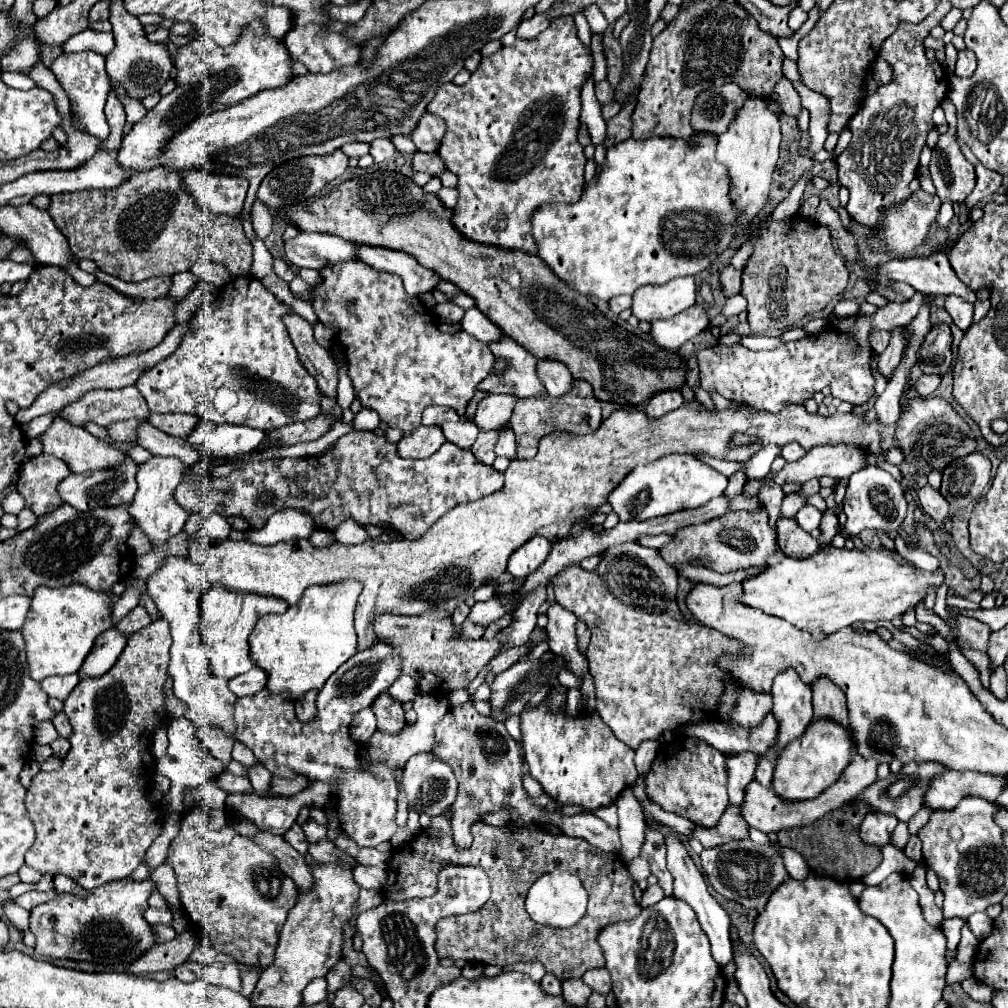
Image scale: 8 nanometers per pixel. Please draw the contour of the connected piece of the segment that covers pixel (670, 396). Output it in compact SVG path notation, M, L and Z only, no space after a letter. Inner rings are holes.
M664 390L664 392L658 392L650 398L648 406L646 406L646 414L652 416L652 418L658 418L658 416L664 416L676 408L680 408L684 402L680 390Z

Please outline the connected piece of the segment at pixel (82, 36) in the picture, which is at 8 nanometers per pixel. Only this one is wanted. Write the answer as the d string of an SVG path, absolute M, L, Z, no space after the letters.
M88 28L86 32L80 32L72 36L64 44L64 52L82 52L82 50L100 50L100 52L112 52L114 48L114 36L112 32L96 32Z

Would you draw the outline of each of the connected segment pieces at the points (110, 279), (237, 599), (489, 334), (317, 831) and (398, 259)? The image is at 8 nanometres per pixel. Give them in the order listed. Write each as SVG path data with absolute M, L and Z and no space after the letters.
M98 270L96 278L104 284L116 288L118 292L132 296L132 298L160 298L160 296L166 296L172 288L170 286L172 276L154 276L154 278L148 278L148 280L142 280L142 282L124 282L116 276L110 276L110 274Z
M212 586L200 598L200 634L202 646L208 654L210 668L214 676L232 680L238 674L244 674L254 668L248 652L248 636L254 630L256 622L264 614L284 614L288 604L274 596L258 596L258 594L240 594L226 592L222 586Z
M468 308L462 320L462 328L476 336L476 340L490 344L492 340L500 340L500 336L504 336L504 332L500 332L500 328L496 328L496 324L492 324L492 320L488 320L478 308Z
M308 818L306 822L304 822L304 832L306 832L306 838L308 838L308 842L316 842L316 840L320 840L320 838L324 838L326 836L326 826L320 826L316 820L312 820L312 818Z
M358 244L356 248L360 248L358 260L362 260L364 264L368 264L376 270L398 274L404 280L404 288L410 296L418 296L418 298L424 296L426 292L434 290L440 280L440 276L436 276L436 272L424 268L422 264L418 264L418 260L414 260L414 256L408 256L406 252L364 246L364 244Z

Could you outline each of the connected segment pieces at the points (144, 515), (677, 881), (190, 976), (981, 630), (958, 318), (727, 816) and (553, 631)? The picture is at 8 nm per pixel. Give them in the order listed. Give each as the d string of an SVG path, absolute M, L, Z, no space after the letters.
M152 456L150 460L138 466L138 474L136 474L138 492L132 504L128 506L128 512L130 516L134 516L134 520L138 520L140 528L150 538L152 546L162 546L168 538L178 534L184 528L186 520L190 518L190 514L184 512L184 508L180 508L180 504L176 504L176 498L174 498L174 492L184 482L184 476L188 470L190 470L188 464L180 464L180 460L162 458L162 456L160 458Z
M668 834L666 836L666 848L668 848L668 872L674 878L674 898L684 900L696 914L698 920L706 932L706 936L710 938L712 944L712 956L716 956L716 962L720 964L720 968L724 968L730 960L732 960L732 940L730 940L730 916L726 914L726 910L714 900L714 896L708 892L706 886L706 878L704 874L696 868L688 848L682 844L682 840L678 838L678 834Z
M192 960L184 962L182 966L178 966L178 968L174 970L174 976L176 976L178 980L182 980L182 982L192 982L192 980L200 978L202 974L204 974L204 966L198 964L198 962L192 962Z
M950 612L952 620L956 622L956 638L958 644L962 648L972 648L972 650L980 650L986 652L986 644L988 644L988 636L990 636L990 626L976 620L976 618L968 618L960 612Z
M948 296L946 300L946 310L948 314L952 316L954 324L960 328L960 330L968 330L972 326L972 320L974 320L974 304L958 298L958 296Z
M730 804L722 814L720 822L714 828L696 828L694 838L702 842L704 848L714 848L732 840L746 840L748 836L748 822L742 816L742 804Z
M552 604L546 612L548 624L546 632L550 636L550 650L564 656L568 660L570 672L584 676L588 670L588 660L578 652L576 646L576 616L568 612L566 608L560 608L560 604Z

